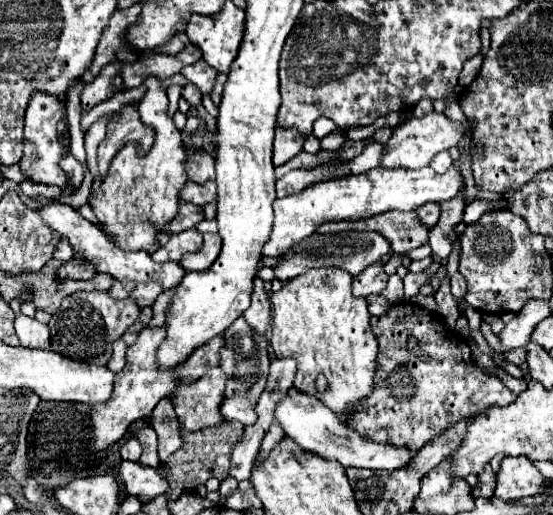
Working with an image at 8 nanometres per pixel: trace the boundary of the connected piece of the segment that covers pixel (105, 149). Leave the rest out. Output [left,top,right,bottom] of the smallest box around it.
[98,104,154,174]

